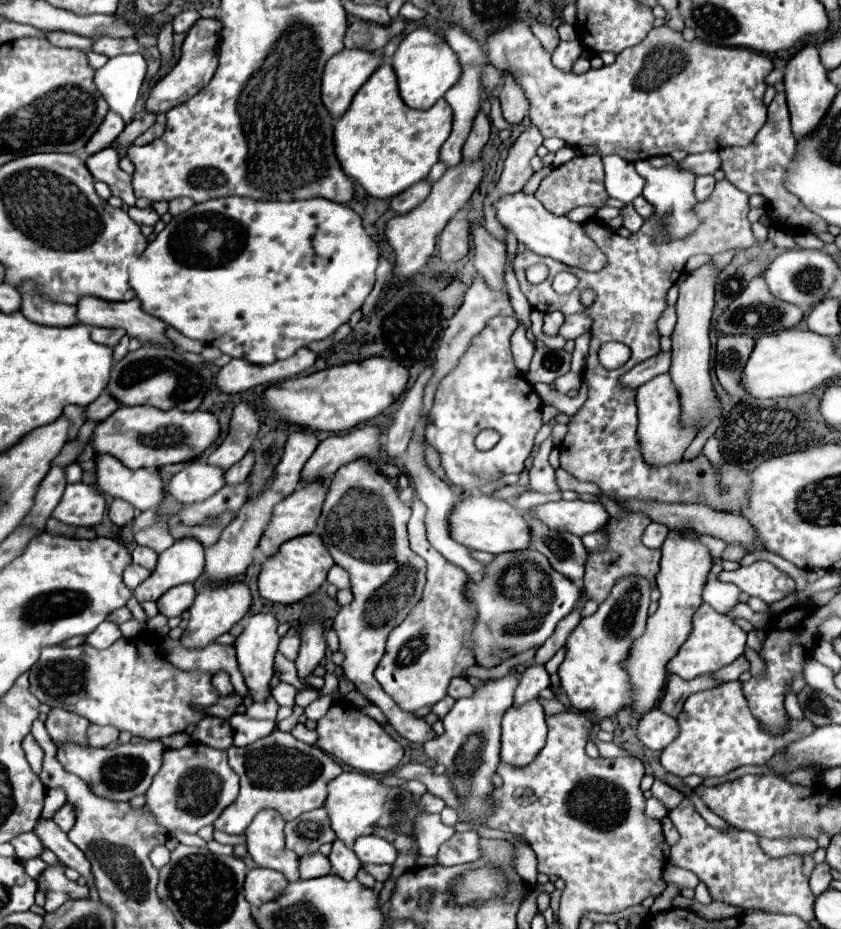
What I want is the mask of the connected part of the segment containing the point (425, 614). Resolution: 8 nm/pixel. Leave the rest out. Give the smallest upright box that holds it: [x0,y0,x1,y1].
[375,499,477,711]

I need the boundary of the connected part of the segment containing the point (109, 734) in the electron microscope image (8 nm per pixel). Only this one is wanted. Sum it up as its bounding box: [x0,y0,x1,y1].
[87,725,119,747]

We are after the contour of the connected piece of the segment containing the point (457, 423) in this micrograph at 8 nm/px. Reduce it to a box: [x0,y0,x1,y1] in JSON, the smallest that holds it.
[425,317,543,491]

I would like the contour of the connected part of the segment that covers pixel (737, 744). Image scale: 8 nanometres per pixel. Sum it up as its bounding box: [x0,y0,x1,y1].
[661,681,817,779]

